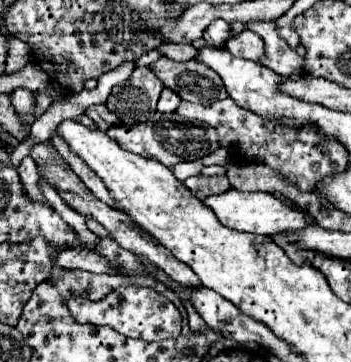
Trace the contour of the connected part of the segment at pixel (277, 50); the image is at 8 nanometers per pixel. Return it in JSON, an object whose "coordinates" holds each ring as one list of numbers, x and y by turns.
{"coordinates":[[250,22,250,30,254,30,258,36,264,40,264,56,258,60,258,64,268,66,270,70,290,76,294,70,304,66,304,60,292,50,280,36,278,36,278,26,276,22]]}

